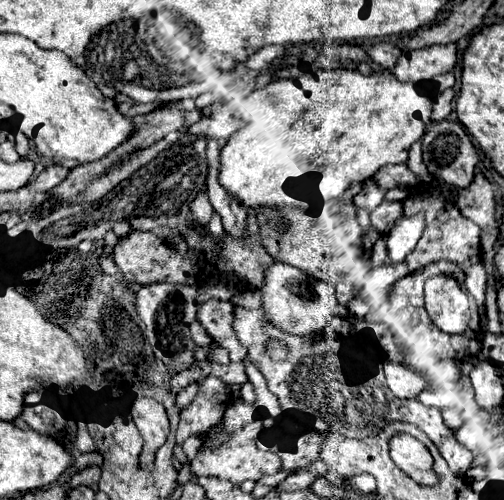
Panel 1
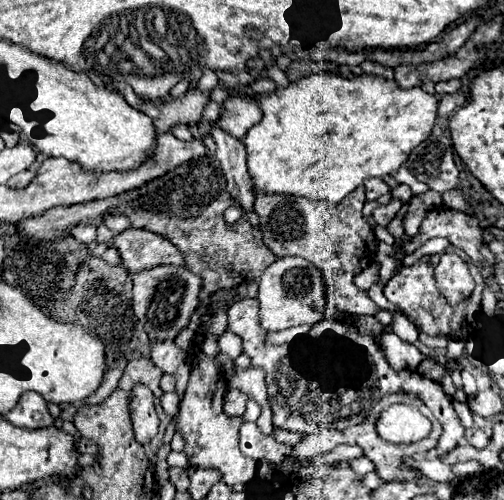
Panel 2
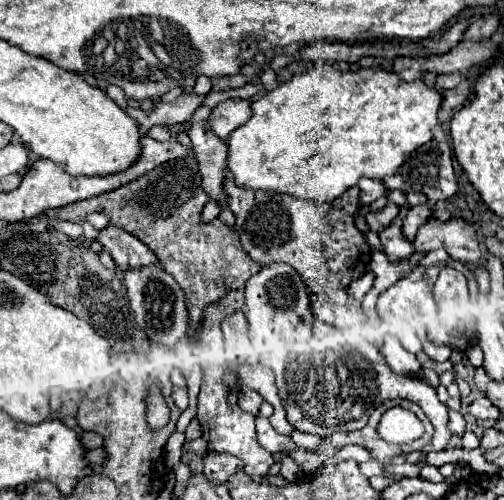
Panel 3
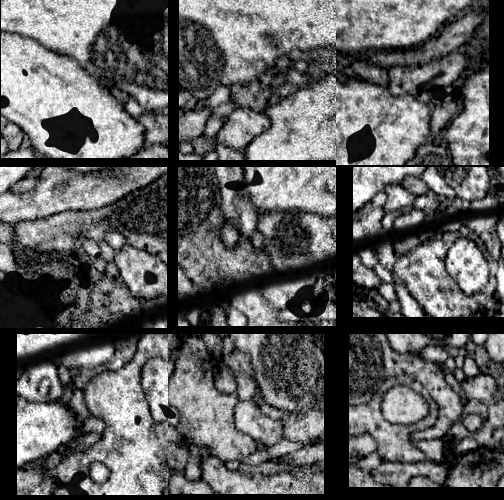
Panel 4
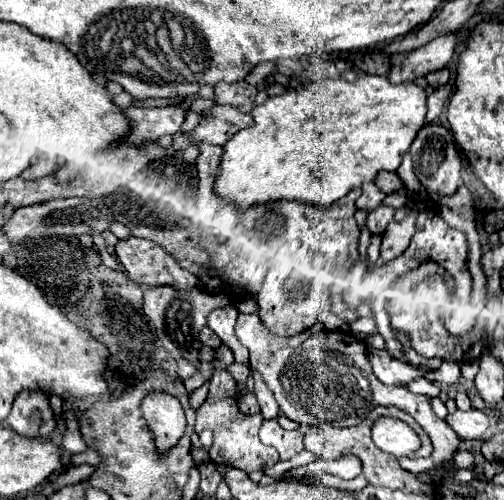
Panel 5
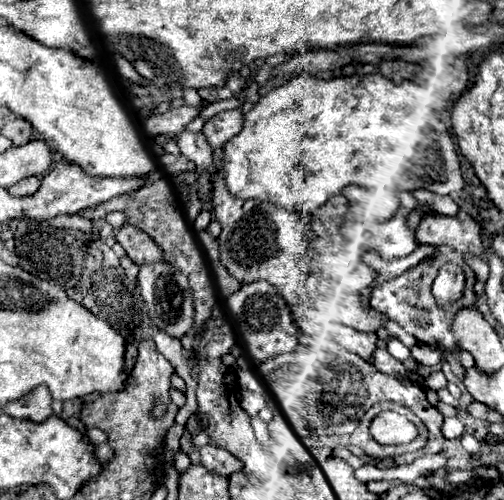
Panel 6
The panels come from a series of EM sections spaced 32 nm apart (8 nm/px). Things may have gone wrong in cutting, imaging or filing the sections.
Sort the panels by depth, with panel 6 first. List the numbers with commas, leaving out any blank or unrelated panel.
6, 3, 2, 4, 5, 1

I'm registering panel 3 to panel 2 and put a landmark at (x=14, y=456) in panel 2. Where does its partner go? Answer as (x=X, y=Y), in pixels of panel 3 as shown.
(x=12, y=455)

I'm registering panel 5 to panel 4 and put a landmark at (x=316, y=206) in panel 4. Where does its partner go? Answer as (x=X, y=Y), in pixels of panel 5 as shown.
(x=299, y=191)

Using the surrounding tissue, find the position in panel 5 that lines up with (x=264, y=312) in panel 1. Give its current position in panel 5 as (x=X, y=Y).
(x=262, y=315)

